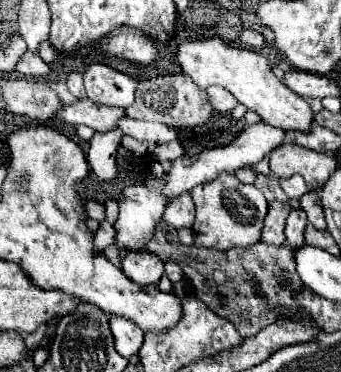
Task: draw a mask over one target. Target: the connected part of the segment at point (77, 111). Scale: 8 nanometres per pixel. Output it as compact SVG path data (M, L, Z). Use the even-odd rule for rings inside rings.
M80 99L74 105L64 105L58 111L58 119L70 125L88 125L98 133L118 129L118 121L126 117L126 111L120 107L98 105L90 99Z

